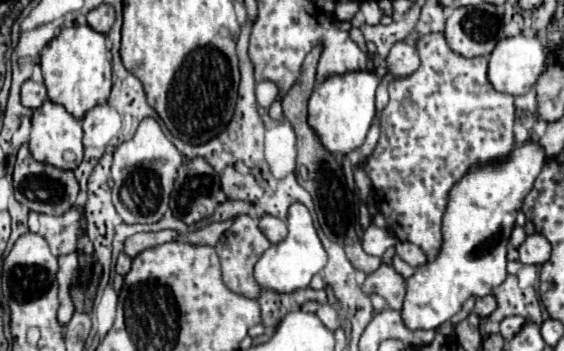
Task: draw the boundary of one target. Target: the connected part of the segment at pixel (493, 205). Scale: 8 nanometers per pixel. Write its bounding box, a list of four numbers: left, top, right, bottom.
[402,140,546,330]

